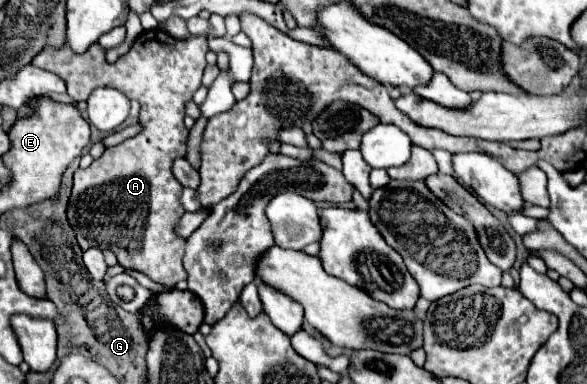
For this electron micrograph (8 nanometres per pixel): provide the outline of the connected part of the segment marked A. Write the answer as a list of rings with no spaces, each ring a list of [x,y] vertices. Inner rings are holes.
[[[155,29],[143,31],[132,44],[132,48],[114,64],[108,64],[108,60],[104,58],[104,48],[100,44],[92,44],[86,52],[78,54],[70,52],[70,48],[66,48],[66,42],[62,48],[44,48],[32,60],[34,66],[54,72],[56,76],[62,76],[68,94],[74,98],[74,102],[86,100],[88,94],[94,90],[94,84],[110,84],[112,88],[124,92],[130,100],[140,102],[138,122],[142,130],[136,136],[124,140],[122,144],[106,148],[106,152],[98,160],[94,160],[86,170],[74,172],[74,186],[66,214],[82,250],[110,248],[116,254],[120,266],[124,266],[126,270],[138,270],[164,286],[176,286],[180,280],[186,280],[186,270],[182,266],[186,238],[176,234],[176,226],[182,214],[186,212],[180,202],[184,186],[174,178],[172,164],[176,158],[186,156],[188,128],[184,126],[184,108],[186,102],[192,100],[194,92],[202,86],[202,72],[206,68],[208,50],[210,48],[206,40],[198,40],[194,36],[176,40],[161,29]]]

